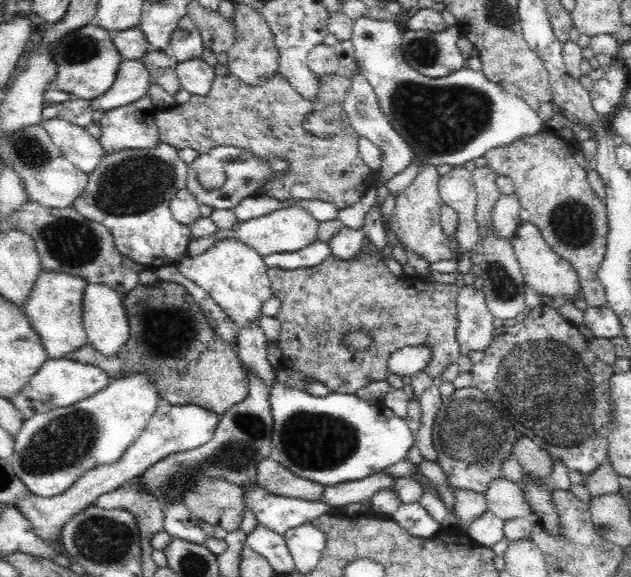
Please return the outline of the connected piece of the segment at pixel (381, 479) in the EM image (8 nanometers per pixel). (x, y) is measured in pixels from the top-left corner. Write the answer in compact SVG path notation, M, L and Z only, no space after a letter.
M382 472L362 478L362 480L327 486L321 501L338 509L352 502L369 502L376 490L391 488L396 484L396 480L398 479L392 477L390 473Z

